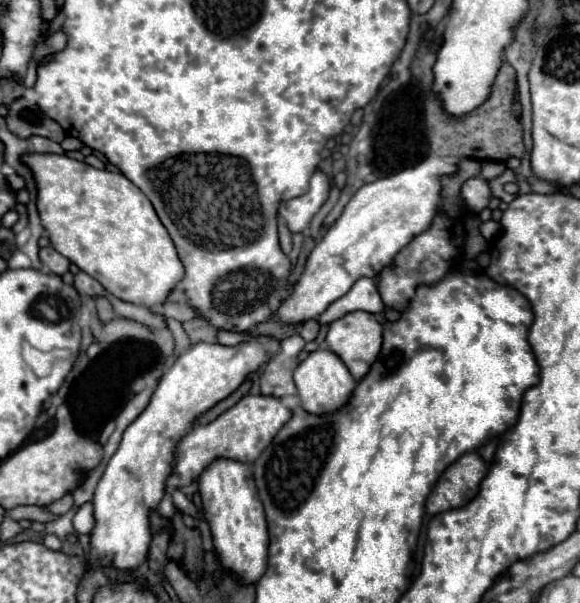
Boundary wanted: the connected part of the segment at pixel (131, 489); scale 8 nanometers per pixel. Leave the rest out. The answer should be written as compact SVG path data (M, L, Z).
M254 328L248 330L250 340L236 346L198 342L186 350L176 364L164 372L148 408L126 428L116 454L110 458L102 480L94 494L96 526L90 534L92 556L102 564L112 564L118 570L136 570L152 542L150 512L158 508L166 480L176 464L176 444L180 436L192 430L198 416L208 412L220 400L230 396L248 374L256 372L264 360L270 360L278 342L270 336L256 336Z

